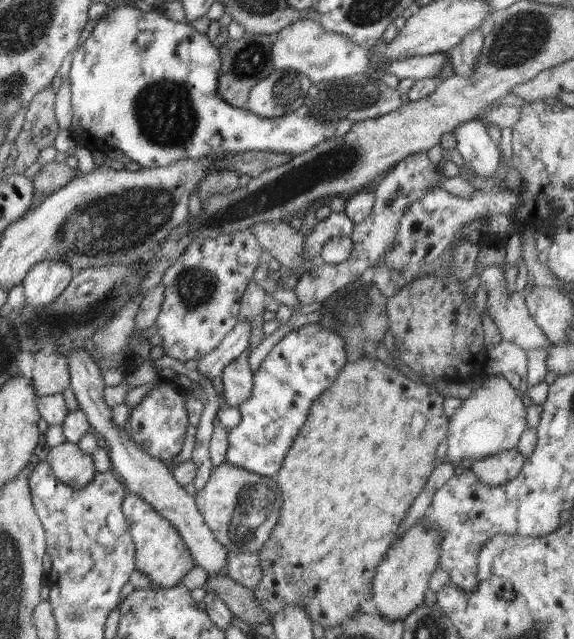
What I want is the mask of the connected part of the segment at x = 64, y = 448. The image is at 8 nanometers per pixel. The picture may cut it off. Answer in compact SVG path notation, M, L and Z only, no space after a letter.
M65 442L53 447L46 458L55 477L65 485L77 489L92 483L97 474L92 454L83 452L78 444Z

